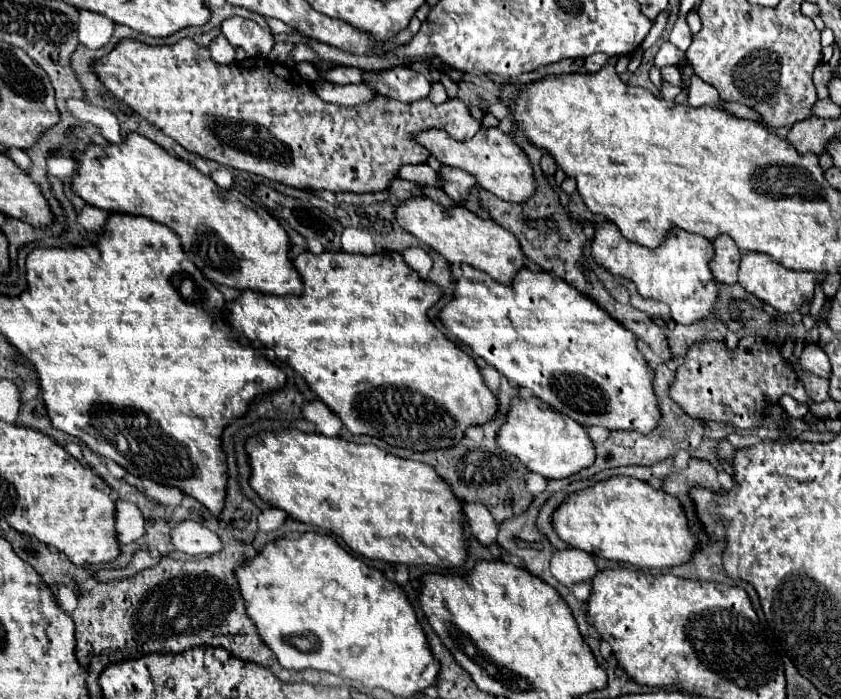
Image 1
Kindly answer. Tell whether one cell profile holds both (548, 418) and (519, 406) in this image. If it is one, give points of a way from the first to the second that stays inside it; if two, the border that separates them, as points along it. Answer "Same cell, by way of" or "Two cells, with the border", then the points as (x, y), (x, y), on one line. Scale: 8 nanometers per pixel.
Same cell, by way of (533, 414)

